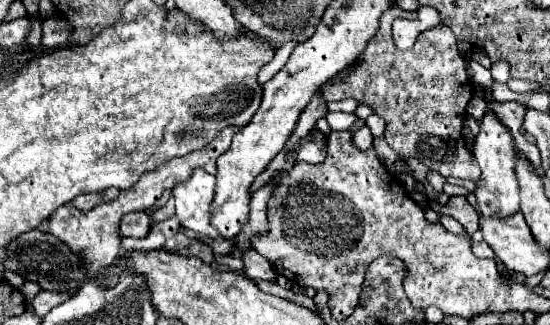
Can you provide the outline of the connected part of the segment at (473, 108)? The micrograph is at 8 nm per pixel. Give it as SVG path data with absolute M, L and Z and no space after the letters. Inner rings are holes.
M473 97L467 105L467 113L473 115L475 119L481 119L485 115L485 109L489 107L489 103L483 99L483 97Z

